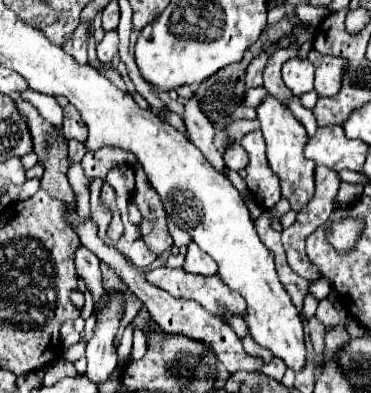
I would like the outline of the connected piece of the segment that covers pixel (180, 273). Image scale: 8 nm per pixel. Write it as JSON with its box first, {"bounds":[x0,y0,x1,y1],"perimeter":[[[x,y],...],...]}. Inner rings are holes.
{"bounds":[147,267,245,319],"perimeter":[[[159,267],[159,269],[147,271],[147,281],[169,291],[175,297],[199,301],[211,313],[217,313],[217,317],[221,317],[221,319],[223,319],[225,311],[241,313],[241,315],[245,311],[245,301],[241,299],[241,295],[231,291],[217,273],[215,275],[197,275],[197,273],[189,273],[183,269]]]}

